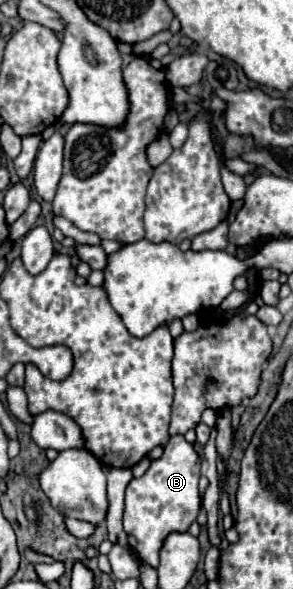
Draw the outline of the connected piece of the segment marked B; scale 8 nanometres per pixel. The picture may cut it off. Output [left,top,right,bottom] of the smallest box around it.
[124,435,202,567]

